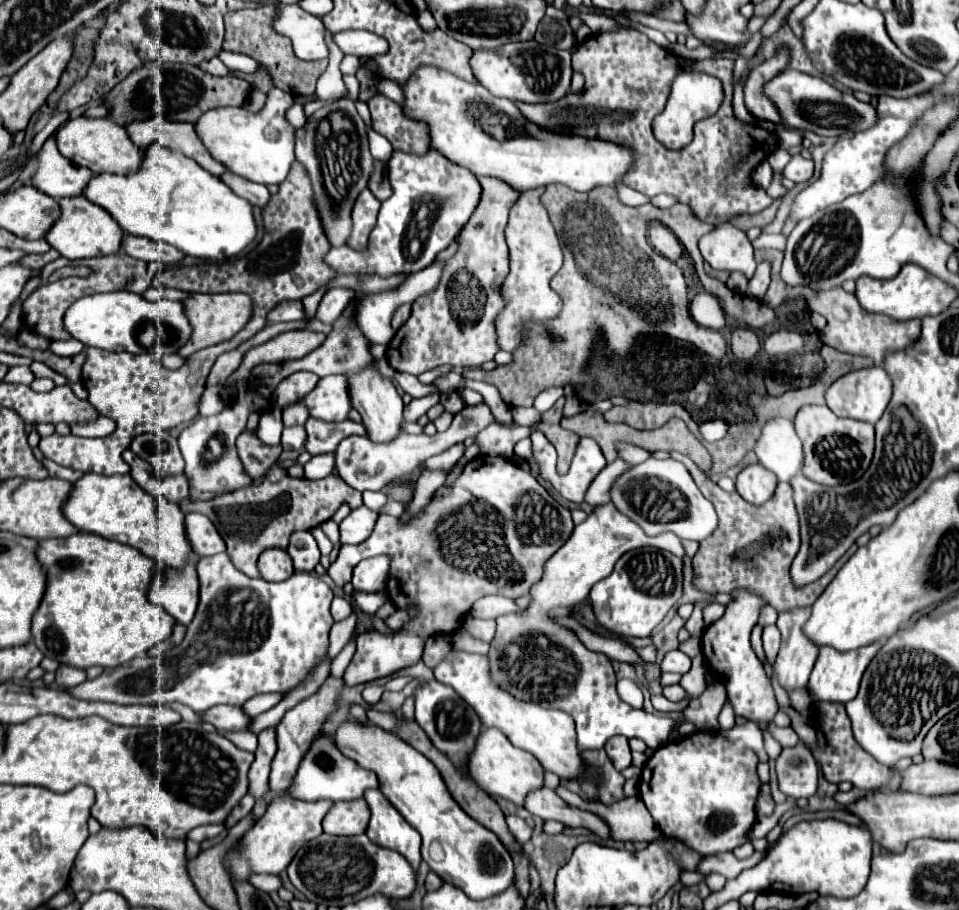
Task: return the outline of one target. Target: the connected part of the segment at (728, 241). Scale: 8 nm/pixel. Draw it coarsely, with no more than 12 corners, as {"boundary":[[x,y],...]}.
{"boundary":[[720,223],[700,239],[714,269],[754,275],[746,233]]}

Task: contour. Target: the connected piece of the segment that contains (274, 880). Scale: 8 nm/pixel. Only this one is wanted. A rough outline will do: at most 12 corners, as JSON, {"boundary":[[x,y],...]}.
{"boundary":[[252,873],[250,883],[266,893],[282,887],[276,875]]}

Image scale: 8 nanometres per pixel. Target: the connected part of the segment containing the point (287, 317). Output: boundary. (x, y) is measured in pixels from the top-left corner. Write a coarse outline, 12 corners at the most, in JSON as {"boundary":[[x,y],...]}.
{"boundary":[[284,301],[268,315],[268,323],[304,319],[300,301]]}

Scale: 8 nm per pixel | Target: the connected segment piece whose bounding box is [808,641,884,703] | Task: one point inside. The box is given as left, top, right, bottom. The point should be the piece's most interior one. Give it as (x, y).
(836, 676)

